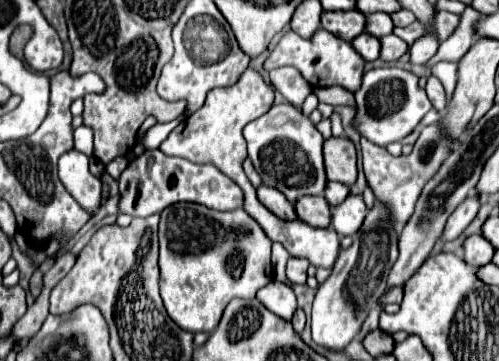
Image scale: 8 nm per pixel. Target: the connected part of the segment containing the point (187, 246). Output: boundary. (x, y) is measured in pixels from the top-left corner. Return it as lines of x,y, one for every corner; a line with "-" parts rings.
171,204
159,222
160,295
171,320
189,332
211,334
233,298
257,298
277,316
291,320
297,310
293,290
271,282
271,240
245,212
213,212
201,204

